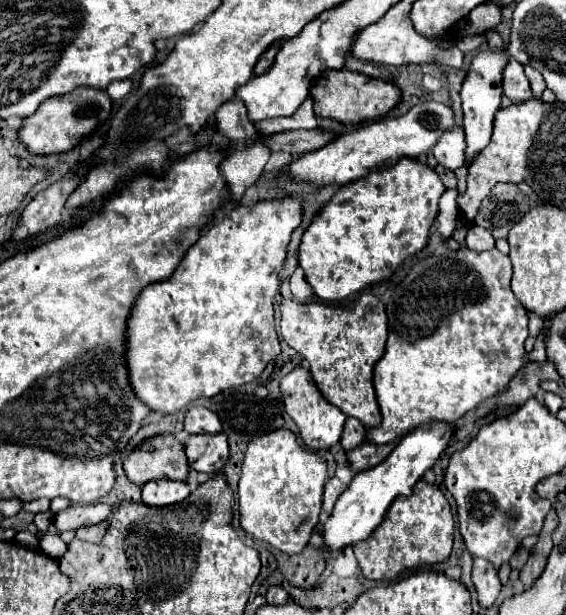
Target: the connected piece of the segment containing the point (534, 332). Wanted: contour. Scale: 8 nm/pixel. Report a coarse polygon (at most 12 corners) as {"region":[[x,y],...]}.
{"region":[[528,312],[529,334],[537,337],[545,325],[544,319]]}

